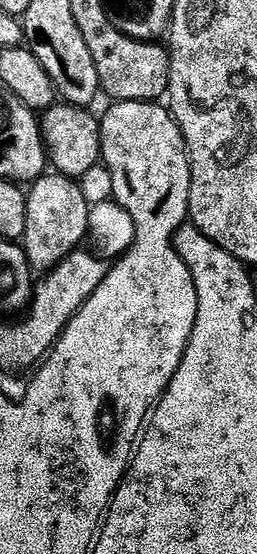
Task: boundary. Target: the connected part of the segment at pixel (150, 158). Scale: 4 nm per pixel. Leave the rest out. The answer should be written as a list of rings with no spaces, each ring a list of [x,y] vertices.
[[[122,101],[111,107],[99,120],[100,152],[109,174],[115,169],[192,169],[180,125],[163,104]]]

